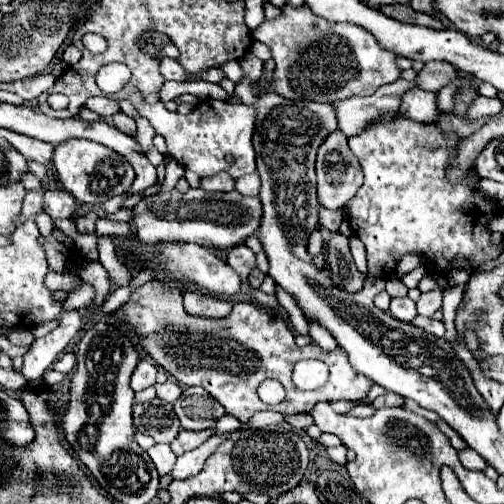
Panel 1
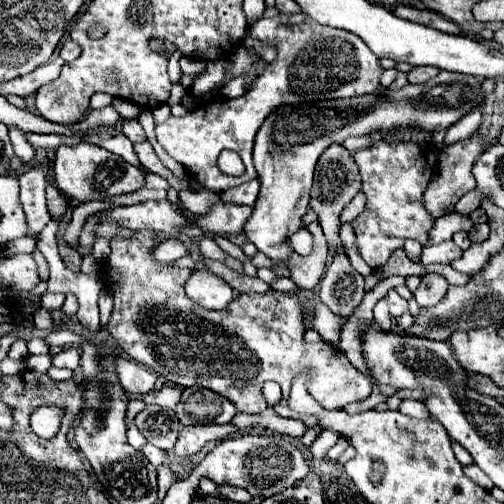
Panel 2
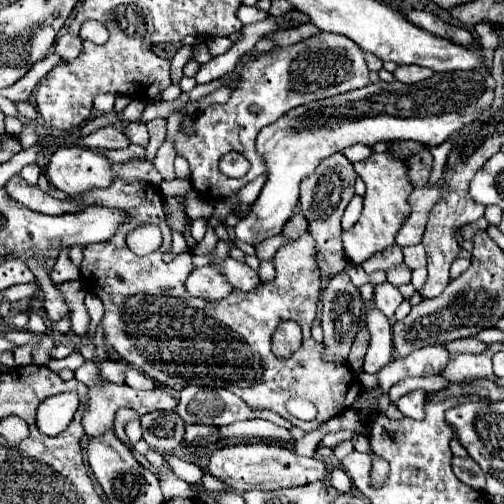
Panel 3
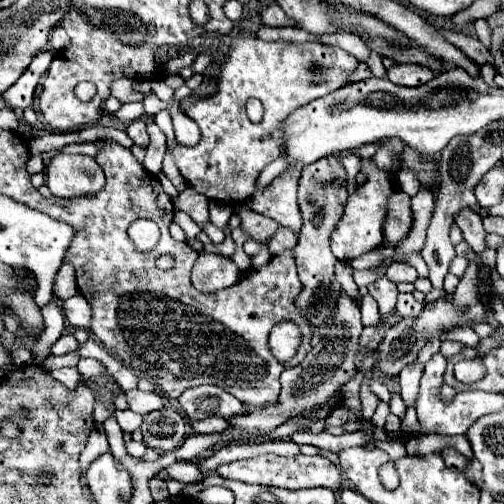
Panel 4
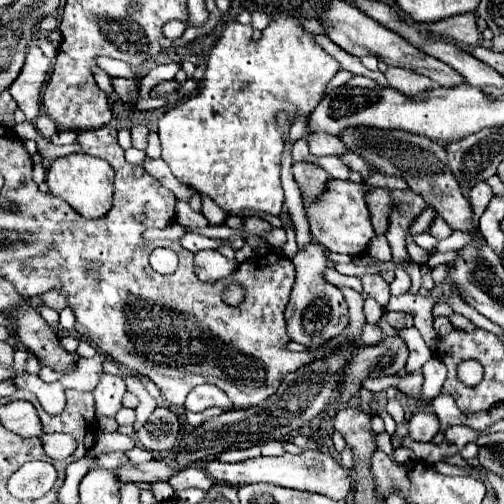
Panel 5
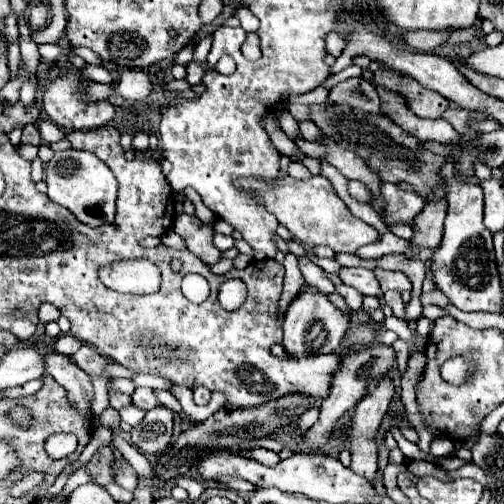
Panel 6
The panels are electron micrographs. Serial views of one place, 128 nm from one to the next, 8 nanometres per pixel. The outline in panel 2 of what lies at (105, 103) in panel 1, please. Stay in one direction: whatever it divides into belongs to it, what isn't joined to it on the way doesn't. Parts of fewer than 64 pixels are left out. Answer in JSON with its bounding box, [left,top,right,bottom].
[112,98,144,118]

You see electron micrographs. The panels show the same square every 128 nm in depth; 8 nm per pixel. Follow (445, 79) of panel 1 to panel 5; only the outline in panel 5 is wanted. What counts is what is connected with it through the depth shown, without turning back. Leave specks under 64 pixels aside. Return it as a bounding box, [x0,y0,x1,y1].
[384,66,436,96]

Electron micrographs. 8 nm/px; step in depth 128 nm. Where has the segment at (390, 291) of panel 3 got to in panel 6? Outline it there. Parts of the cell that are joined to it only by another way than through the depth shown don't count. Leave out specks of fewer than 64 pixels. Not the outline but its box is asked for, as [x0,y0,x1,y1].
[338,268,382,296]

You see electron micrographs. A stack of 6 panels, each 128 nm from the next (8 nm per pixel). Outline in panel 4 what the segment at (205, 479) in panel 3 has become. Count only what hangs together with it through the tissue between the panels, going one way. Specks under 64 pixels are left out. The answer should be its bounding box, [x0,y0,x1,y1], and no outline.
[164,462,202,482]

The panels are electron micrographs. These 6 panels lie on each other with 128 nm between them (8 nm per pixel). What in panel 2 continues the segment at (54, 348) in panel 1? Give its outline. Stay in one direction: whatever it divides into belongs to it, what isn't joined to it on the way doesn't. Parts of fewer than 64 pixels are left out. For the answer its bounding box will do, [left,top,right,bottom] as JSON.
[26,354,52,372]

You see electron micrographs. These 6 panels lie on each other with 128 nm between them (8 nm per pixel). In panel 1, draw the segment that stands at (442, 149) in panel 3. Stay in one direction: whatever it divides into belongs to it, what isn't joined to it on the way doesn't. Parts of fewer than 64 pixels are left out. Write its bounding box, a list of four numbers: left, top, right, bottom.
[464,96,502,120]

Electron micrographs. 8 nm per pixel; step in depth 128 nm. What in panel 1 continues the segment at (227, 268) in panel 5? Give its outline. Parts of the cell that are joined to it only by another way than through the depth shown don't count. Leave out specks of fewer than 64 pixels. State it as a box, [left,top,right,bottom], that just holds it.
[184,292,232,318]

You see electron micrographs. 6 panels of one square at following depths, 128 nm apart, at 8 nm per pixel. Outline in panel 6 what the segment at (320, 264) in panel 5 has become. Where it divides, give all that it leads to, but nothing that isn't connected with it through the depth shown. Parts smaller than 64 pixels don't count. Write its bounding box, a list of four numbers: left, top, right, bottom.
[284,292,350,356]

